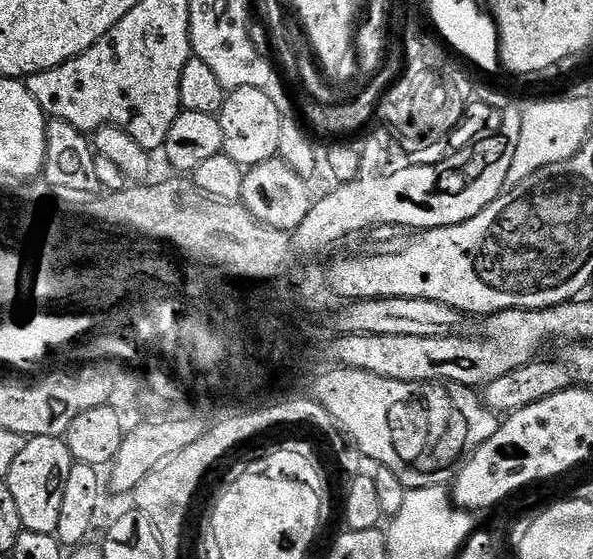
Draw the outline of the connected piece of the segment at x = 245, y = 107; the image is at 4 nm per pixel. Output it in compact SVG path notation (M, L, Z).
M238 88L235 92L228 92L227 100L223 103L223 109L219 112L219 125L223 135L222 155L233 158L243 169L257 166L266 160L276 159L281 146L281 126L283 125L285 114L277 110L277 102L269 98L267 91L262 92L256 88Z

